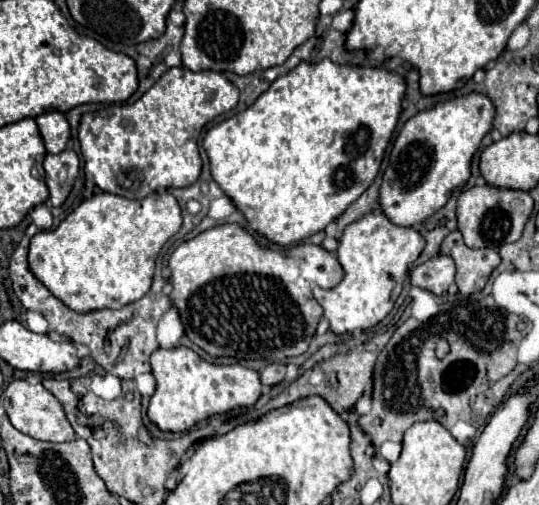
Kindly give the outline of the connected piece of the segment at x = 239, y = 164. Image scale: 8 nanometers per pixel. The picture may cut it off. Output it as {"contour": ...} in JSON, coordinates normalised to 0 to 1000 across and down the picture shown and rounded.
{"contour":[[[610,115],[588,123],[588,127],[570,127],[558,123],[551,135],[544,135],[540,143],[532,143],[529,150],[518,150],[492,186],[484,186],[477,194],[477,202],[469,210],[462,210],[458,218],[414,238],[410,246],[399,246],[377,273],[377,293],[384,297],[384,309],[391,317],[391,345],[395,356],[410,368],[410,376],[432,396],[432,404],[440,408],[440,416],[447,416],[455,424],[455,432],[462,436],[466,451],[477,455],[481,463],[488,463],[495,475],[518,483],[518,487],[540,487],[558,479],[562,471],[588,463],[596,455],[603,455],[603,448],[610,440],[618,440],[622,432],[629,432],[640,412],[659,400],[696,356],[703,329],[711,321],[711,305],[722,289],[722,277],[733,261],[737,238],[740,238],[740,222],[744,222],[744,198],[751,190],[751,174],[755,162],[748,150],[722,143],[714,135],[688,135],[688,131],[647,131],[647,127],[622,127]]]}

